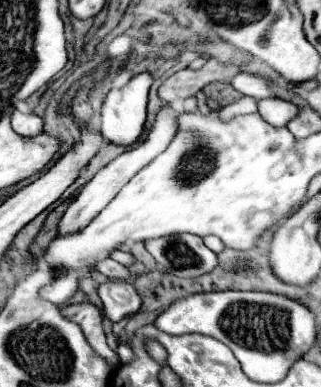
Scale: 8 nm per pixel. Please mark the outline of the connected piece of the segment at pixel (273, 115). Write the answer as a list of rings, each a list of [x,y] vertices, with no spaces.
[[[278,98],[260,100],[258,110],[260,110],[260,116],[274,128],[284,128],[290,120],[294,120],[300,114],[300,106]]]

